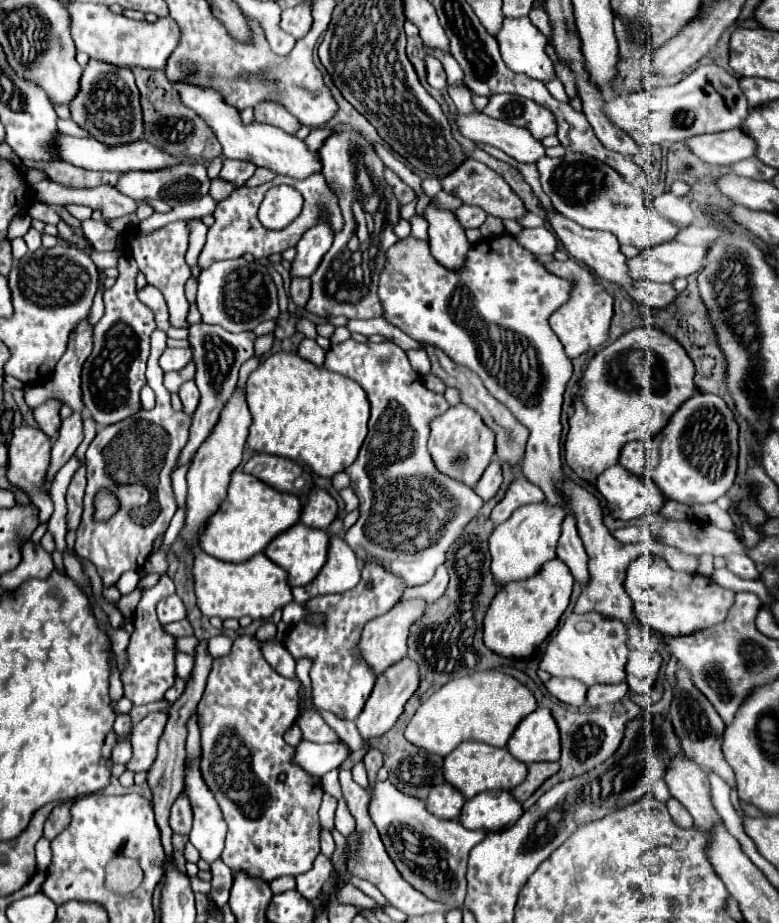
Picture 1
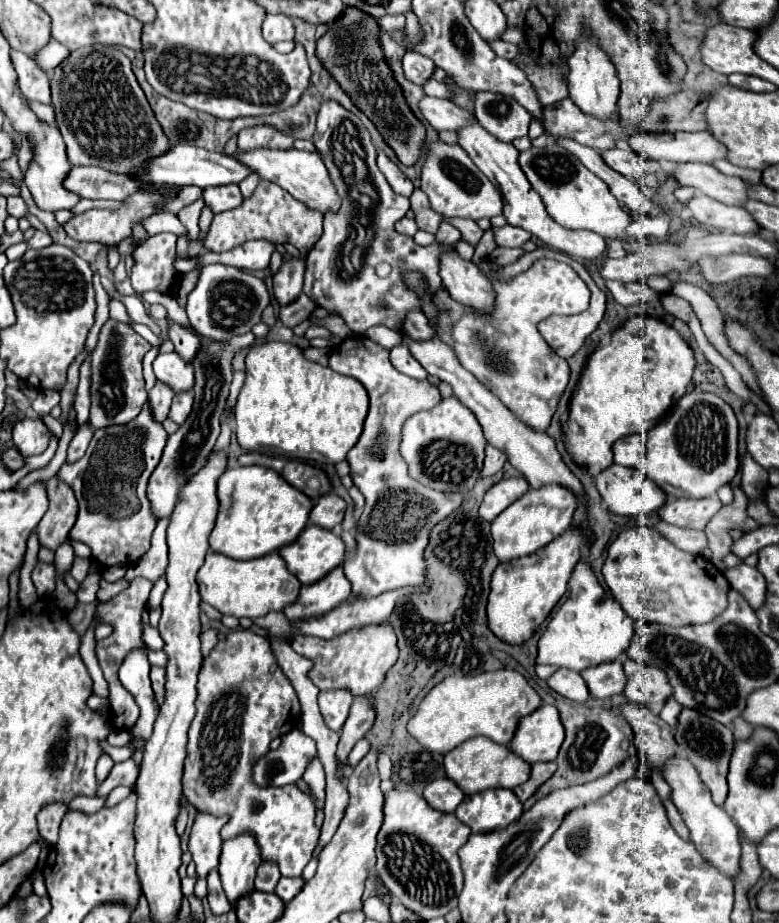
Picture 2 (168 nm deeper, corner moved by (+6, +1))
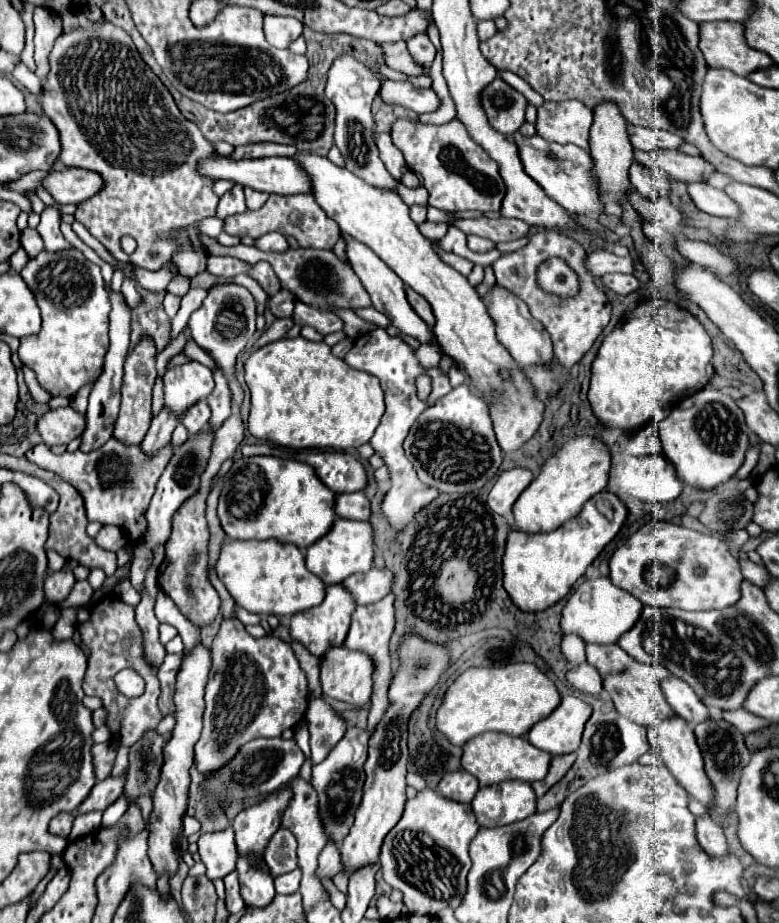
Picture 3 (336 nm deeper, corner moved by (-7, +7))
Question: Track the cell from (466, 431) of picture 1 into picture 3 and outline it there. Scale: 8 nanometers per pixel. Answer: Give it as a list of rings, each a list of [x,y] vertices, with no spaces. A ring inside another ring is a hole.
[[[468,385],[454,387],[416,419],[404,441],[404,451],[420,481],[442,493],[476,491],[486,485],[502,465],[502,449],[492,431],[488,405],[474,395]]]

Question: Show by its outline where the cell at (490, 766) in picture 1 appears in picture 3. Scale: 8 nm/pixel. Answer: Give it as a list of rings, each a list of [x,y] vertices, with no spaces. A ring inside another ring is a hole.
[[[486,731],[482,735],[476,735],[464,745],[462,767],[480,781],[480,787],[494,785],[506,779],[520,779],[520,781],[534,783],[546,777],[550,759],[552,759],[550,753],[534,747],[524,737],[512,737],[512,735],[504,735],[498,731]]]

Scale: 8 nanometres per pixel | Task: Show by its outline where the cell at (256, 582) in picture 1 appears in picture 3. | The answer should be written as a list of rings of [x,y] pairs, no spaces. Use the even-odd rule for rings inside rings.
[[[226,541],[220,549],[220,559],[216,563],[218,577],[224,581],[228,593],[236,605],[258,615],[294,615],[298,611],[312,609],[324,601],[324,583],[320,577],[310,573],[304,565],[304,555],[296,545],[282,545],[282,541]]]

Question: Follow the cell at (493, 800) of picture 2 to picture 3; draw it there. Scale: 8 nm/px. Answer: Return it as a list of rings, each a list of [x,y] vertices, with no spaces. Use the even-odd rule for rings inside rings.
[[[502,781],[482,787],[472,801],[472,811],[480,827],[500,827],[534,815],[536,795],[526,781]]]

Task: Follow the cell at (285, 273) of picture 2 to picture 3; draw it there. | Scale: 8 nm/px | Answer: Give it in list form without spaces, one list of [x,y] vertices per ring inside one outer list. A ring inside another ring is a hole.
[[[282,289],[280,293],[276,293],[274,297],[270,297],[270,303],[268,303],[268,309],[270,309],[270,313],[274,315],[274,317],[290,317],[292,315],[292,311],[294,311],[294,303],[296,303],[296,297],[290,293],[290,291],[286,291],[286,289]]]

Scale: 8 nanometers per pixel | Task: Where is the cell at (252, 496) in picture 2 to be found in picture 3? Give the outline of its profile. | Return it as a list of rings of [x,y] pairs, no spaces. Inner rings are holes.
[[[240,457],[222,477],[218,519],[230,539],[278,539],[308,549],[324,537],[334,519],[334,491],[326,489],[310,465],[280,457]]]

